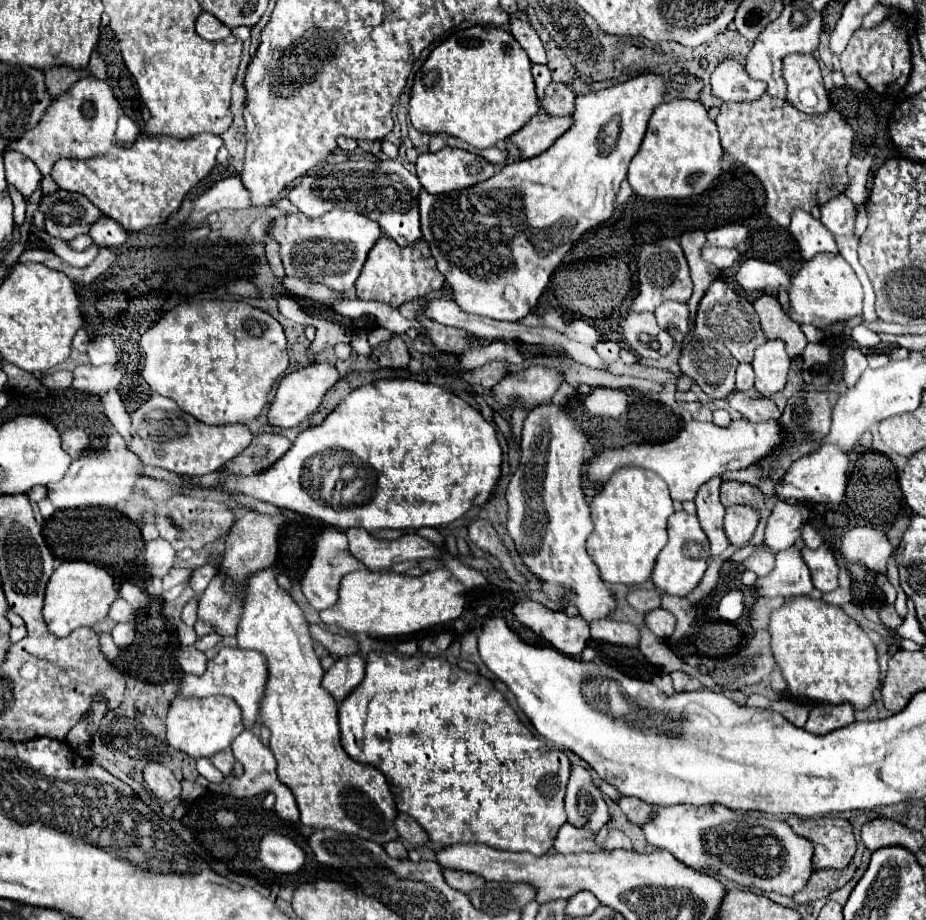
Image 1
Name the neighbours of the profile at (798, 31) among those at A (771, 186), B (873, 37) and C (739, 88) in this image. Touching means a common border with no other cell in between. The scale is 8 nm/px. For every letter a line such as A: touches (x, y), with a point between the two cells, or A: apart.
A: touches (774, 96)
B: apart
C: touches (754, 78)

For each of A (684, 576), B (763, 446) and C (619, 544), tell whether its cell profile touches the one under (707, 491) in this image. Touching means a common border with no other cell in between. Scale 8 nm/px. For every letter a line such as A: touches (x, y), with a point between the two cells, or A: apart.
A: touches (703, 531)
B: touches (704, 483)
C: apart

